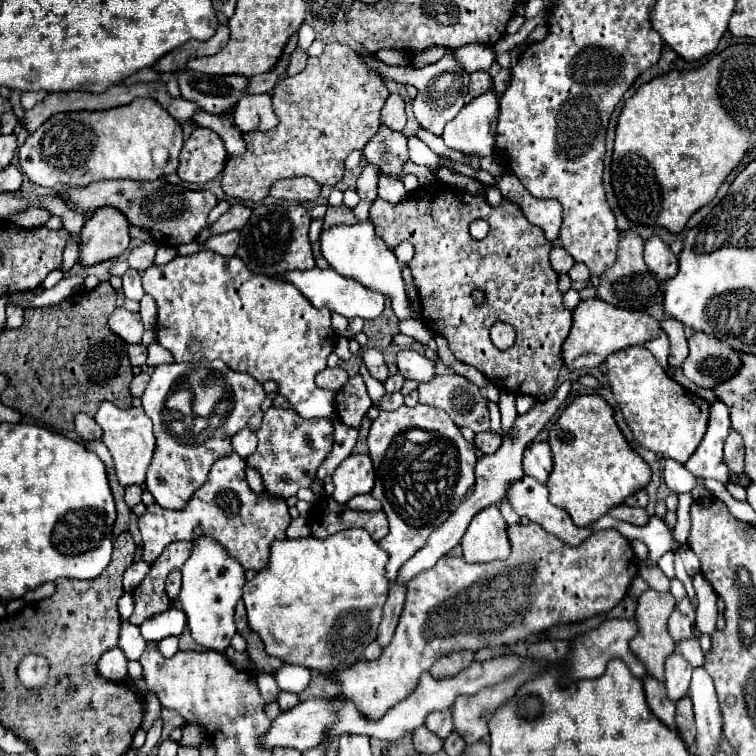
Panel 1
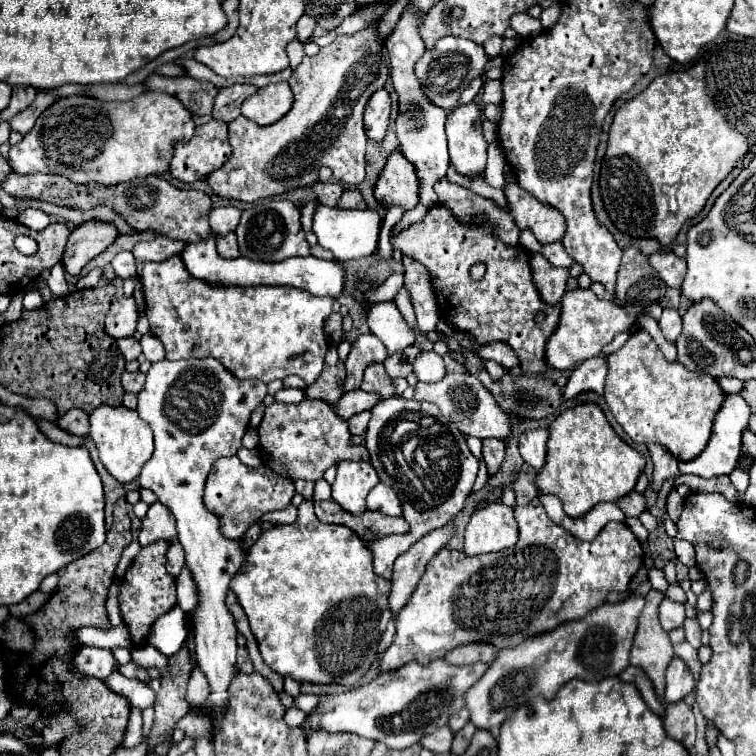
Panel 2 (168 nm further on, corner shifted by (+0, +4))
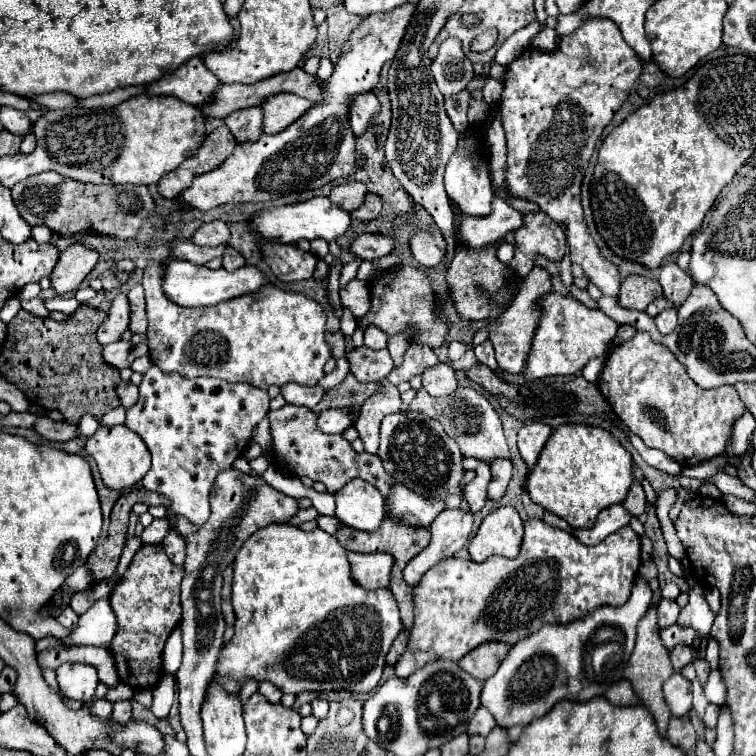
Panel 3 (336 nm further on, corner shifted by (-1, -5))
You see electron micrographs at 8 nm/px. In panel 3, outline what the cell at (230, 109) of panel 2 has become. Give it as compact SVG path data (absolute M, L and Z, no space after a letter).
M258 106L234 110L224 118L224 122L238 142L256 140L262 134L262 110Z

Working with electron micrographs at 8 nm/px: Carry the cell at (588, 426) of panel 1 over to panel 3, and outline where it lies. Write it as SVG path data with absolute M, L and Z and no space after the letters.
M562 424L552 430L552 436L546 442L542 456L538 458L538 464L534 466L534 470L530 470L526 480L526 490L528 490L528 482L530 482L532 502L564 518L574 528L592 528L596 516L604 508L612 504L620 504L626 498L632 486L632 454L604 428L586 426L586 424Z

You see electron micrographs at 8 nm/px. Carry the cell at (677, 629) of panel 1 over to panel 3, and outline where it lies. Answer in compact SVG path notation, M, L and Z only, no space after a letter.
M662 598L658 602L658 626L660 628L668 628L668 626L676 624L678 622L678 614L680 614L680 606L674 600Z

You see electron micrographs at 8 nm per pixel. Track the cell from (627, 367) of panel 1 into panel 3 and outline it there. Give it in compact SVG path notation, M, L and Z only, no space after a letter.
M638 332L634 338L614 348L614 352L610 354L610 360L606 360L606 366L600 374L598 388L604 394L606 402L610 404L612 412L636 436L640 436L648 448L666 452L682 468L696 466L700 462L706 462L722 454L730 442L730 430L734 420L746 410L734 386L720 386L712 390L700 388L698 384L694 384L694 380L690 380L686 368L676 360L676 356L664 344L652 342L652 338L646 332Z

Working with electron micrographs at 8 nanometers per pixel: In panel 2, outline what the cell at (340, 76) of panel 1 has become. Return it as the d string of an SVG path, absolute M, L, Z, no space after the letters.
M379 25L335 39L315 57L305 55L293 71L289 85L295 93L295 103L283 119L267 127L247 121L245 117L233 119L229 123L233 153L223 167L207 177L213 193L223 199L253 203L315 183L321 167L329 167L345 185L359 185L365 179L367 143L363 111L369 97L381 89L389 77L383 59L383 41Z

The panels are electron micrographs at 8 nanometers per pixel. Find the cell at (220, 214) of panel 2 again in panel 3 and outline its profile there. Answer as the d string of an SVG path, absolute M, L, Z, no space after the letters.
M214 220L214 222L208 222L208 224L202 224L192 240L200 246L224 246L224 244L230 244L230 230L228 230L228 224L222 222L222 220Z

